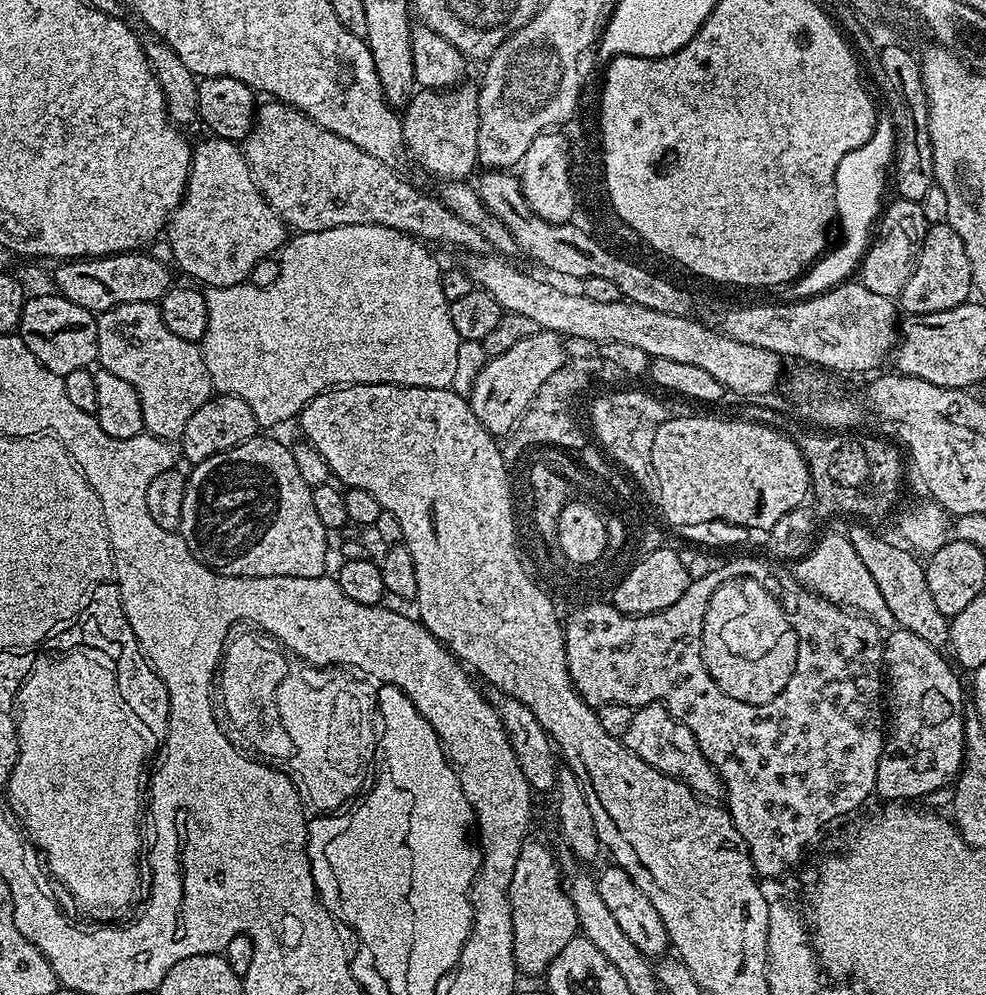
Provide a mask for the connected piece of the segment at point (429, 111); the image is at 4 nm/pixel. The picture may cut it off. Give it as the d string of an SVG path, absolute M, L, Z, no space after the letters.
M457 86L447 90L420 90L413 95L408 107L403 109L404 146L412 156L432 176L441 176L441 181L464 180L478 164L478 98L475 87Z

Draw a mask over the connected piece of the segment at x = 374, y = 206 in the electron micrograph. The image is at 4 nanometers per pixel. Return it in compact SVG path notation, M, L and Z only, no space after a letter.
M264 103L257 107L252 133L248 135L242 151L261 194L289 229L296 228L292 230L302 233L351 224L381 224L399 232L407 232L421 242L433 240L436 244L461 248L464 254L484 254L489 251L488 239L476 226L470 226L470 222L458 218L458 214L454 214L435 195L427 196L419 192L410 181L399 176L401 173L397 169L386 166L386 162L378 162L378 158L366 154L366 150L354 146L354 142L346 142L346 138L318 126L318 122L298 111L292 104Z

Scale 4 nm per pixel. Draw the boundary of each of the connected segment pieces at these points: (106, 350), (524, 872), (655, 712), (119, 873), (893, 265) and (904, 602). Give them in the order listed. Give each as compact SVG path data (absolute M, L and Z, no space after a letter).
M146 302L116 304L96 316L96 325L99 367L110 374L118 374L118 378L138 390L144 432L160 440L179 441L194 410L214 395L212 369L206 366L201 345L186 342L166 330L159 307Z
M525 839L522 850L518 850L518 862L514 865L514 878L510 881L510 906L514 922L514 962L517 973L521 977L543 977L547 973L550 962L558 958L562 946L566 946L566 942L573 940L580 932L574 902L570 902L568 891L564 889L557 853L555 851L552 853L542 841L532 839Z
M647 704L635 709L622 742L638 758L642 758L642 762L654 766L670 778L682 781L705 801L716 802L721 799L724 783L720 781L720 775L714 770L714 766L710 766L706 754L702 754L696 736L690 730L686 730L682 722L675 720L666 710L666 706Z
M67 651L63 654L33 659L30 674L24 679L16 695L16 733L20 753L14 770L8 775L6 785L8 791L6 799L13 817L22 825L31 843L35 847L37 844L44 851L49 870L60 879L61 886L72 895L73 902L90 919L96 920L92 922L115 921L112 920L115 916L122 915L131 906L132 899L136 896L136 887L140 884L140 864L136 861L136 855L140 852L140 820L136 817L140 812L140 775L144 772L144 759L155 748L157 751L158 741L155 736L149 735L147 728L144 728L143 724L140 724L140 721L136 720L136 717L120 703L119 696L116 696L116 689L113 687L113 678L103 663L93 656L71 655Z
M899 198L893 201L892 205L888 204L883 209L879 217L878 227L858 268L858 276L866 290L874 290L874 294L896 298L910 278L912 265L916 262L916 255L929 224L922 214L922 206L917 201Z
M867 523L853 524L856 525L846 532L850 546L854 546L858 558L862 558L862 566L870 570L870 578L874 578L882 594L882 602L886 602L895 627L910 630L910 634L918 634L918 638L930 642L930 646L947 649L950 620L942 614L942 610L938 610L938 605L930 595L930 586L926 586L924 564L916 561L917 557L907 547L899 548L898 545L883 540L878 533L871 532Z

